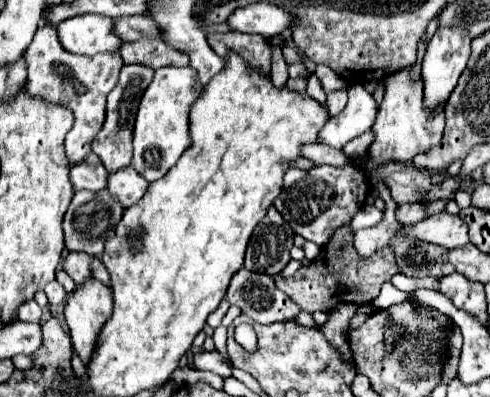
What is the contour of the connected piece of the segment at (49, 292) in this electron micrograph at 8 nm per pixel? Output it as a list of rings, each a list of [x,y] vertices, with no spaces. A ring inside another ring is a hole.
[[[56,280],[50,282],[50,284],[44,288],[44,292],[46,292],[46,296],[48,296],[50,306],[58,306],[58,304],[62,304],[64,298],[66,298],[66,290],[64,290]]]

